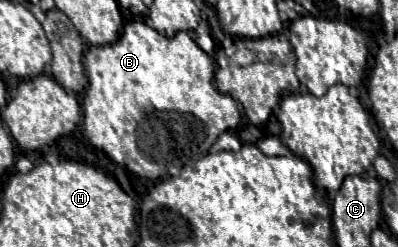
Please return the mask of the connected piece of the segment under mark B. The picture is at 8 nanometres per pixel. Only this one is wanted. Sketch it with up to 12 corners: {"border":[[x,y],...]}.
{"border":[[186,31],[90,47],[86,137],[138,177],[242,115]]}

